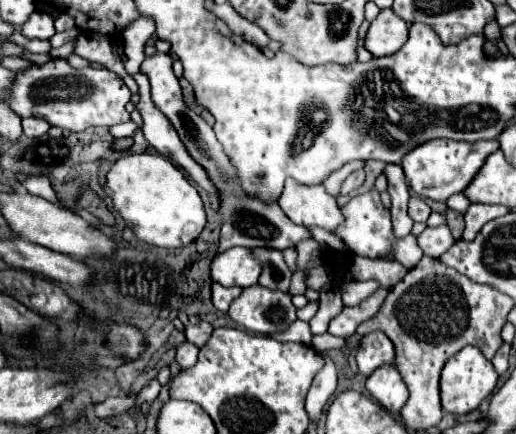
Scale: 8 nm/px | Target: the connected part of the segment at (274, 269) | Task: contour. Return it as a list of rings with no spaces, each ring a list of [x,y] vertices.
[[[250,249],[256,259],[262,263],[262,275],[260,275],[260,285],[268,287],[268,289],[276,289],[276,291],[288,291],[290,285],[290,269],[284,263],[284,257],[278,249]]]

